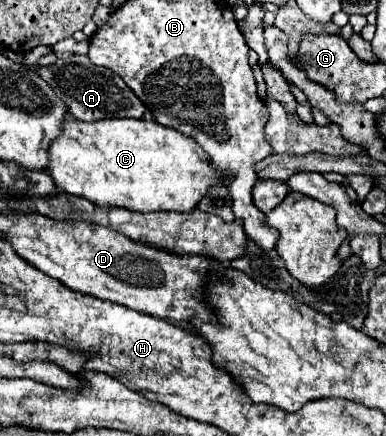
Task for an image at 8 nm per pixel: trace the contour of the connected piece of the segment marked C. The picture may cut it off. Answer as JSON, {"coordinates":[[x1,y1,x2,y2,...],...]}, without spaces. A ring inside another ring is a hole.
{"coordinates":[[69,118,63,134,51,144,49,154,51,170,47,172,53,176,55,186,67,194,87,198,97,206,119,206,135,212,193,212,209,188,225,184,223,174,215,170,203,148,193,138,153,120,111,118,99,122,79,122]]}

